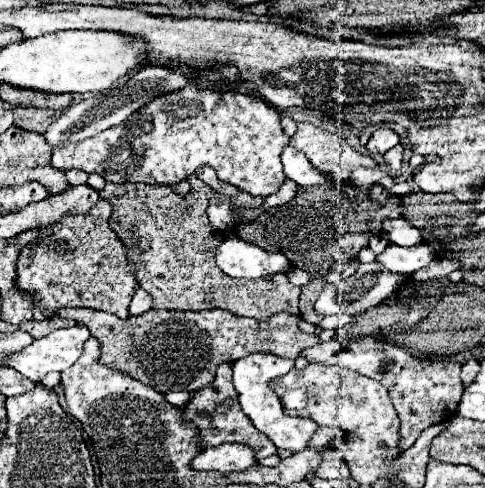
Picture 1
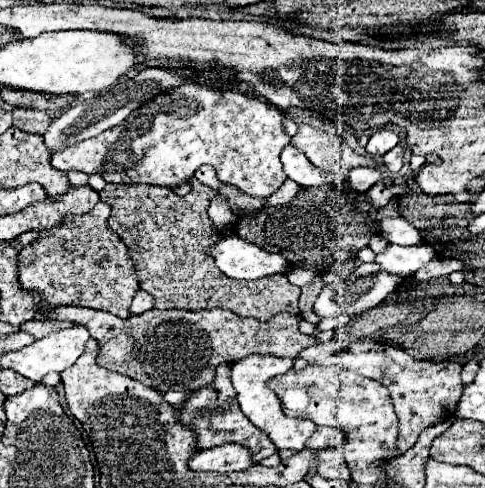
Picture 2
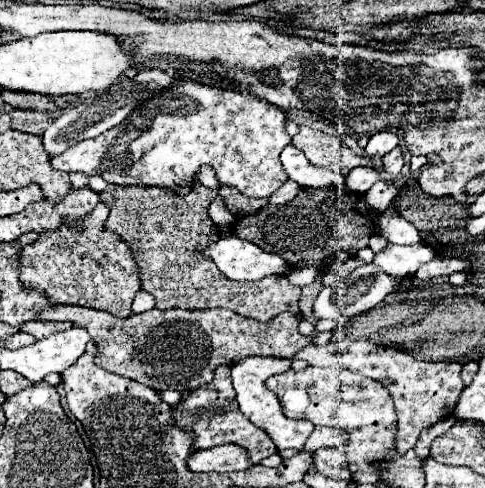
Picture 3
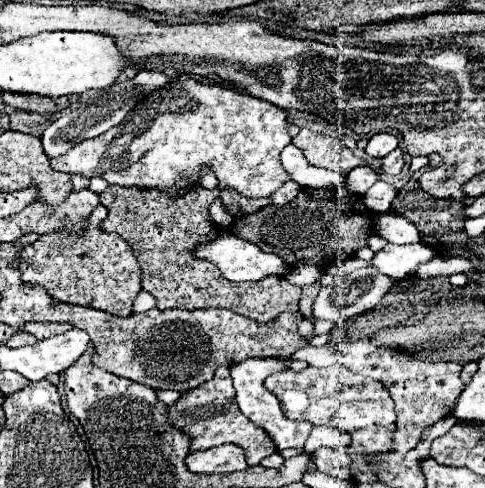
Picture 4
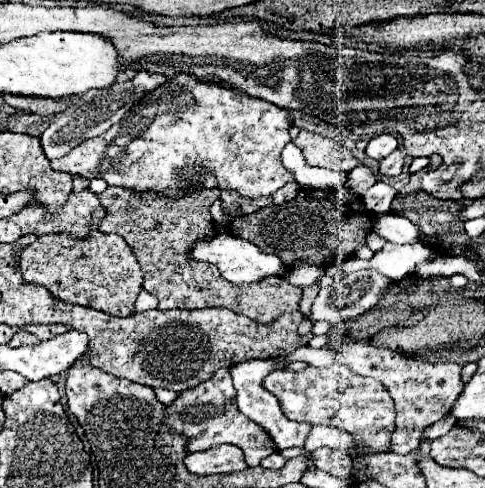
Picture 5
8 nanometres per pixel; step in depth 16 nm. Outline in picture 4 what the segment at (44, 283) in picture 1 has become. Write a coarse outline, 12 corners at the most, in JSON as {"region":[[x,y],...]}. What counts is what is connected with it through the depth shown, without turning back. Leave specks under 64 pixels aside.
{"region":[[98,204],[80,236],[42,234],[24,284],[56,302],[130,316],[140,266]]}

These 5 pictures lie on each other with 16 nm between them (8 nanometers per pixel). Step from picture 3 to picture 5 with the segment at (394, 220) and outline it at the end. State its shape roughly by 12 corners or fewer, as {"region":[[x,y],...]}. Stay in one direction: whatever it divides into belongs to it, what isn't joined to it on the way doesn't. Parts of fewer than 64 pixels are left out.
{"region":[[398,214],[378,216],[374,232],[394,244],[420,240]]}

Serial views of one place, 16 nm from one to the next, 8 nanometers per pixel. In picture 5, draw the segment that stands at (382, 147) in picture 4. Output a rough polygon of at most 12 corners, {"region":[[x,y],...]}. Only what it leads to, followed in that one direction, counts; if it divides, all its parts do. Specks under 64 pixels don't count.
{"region":[[392,134],[374,136],[366,154],[382,160],[398,148],[398,140]]}

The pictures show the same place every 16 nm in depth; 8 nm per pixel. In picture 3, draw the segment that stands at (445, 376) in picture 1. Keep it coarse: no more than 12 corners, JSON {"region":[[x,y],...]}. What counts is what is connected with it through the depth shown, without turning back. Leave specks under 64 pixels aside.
{"region":[[370,340],[306,346],[382,382],[396,406],[396,450],[452,416],[462,364],[416,360]]}

